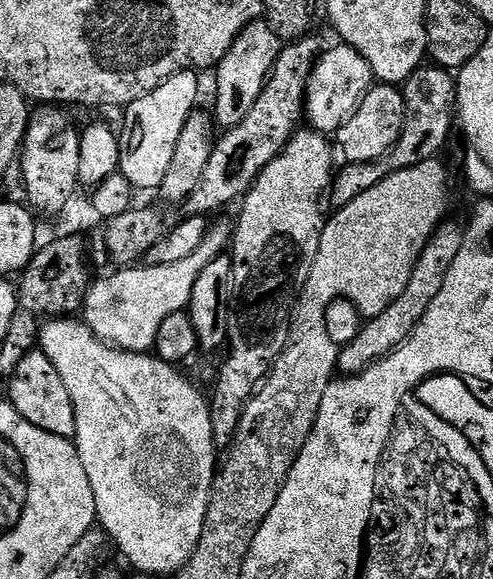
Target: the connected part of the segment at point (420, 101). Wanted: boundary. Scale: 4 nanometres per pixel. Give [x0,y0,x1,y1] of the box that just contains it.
[326,63,456,211]

